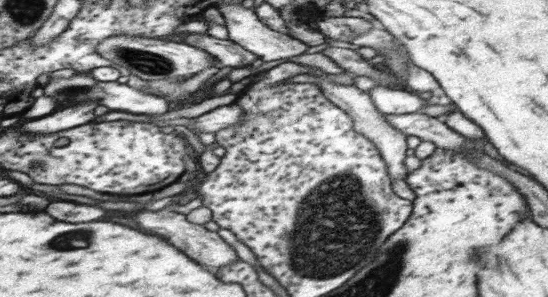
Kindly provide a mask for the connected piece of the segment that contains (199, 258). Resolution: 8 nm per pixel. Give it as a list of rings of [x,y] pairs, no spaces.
[[[164,208],[160,212],[140,212],[138,214],[138,224],[140,228],[152,232],[152,234],[160,234],[164,238],[168,238],[174,246],[180,246],[180,250],[184,250],[190,258],[196,258],[196,262],[204,262],[204,266],[220,266],[231,265],[238,260],[236,250],[220,236],[212,225],[193,224],[188,222],[188,218],[184,214],[178,214],[172,208]]]

